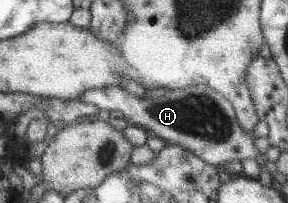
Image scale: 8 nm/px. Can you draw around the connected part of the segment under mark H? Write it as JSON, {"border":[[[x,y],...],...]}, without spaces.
{"border":[[[198,84],[184,90],[168,91],[151,98],[134,97],[119,85],[104,86],[86,90],[77,97],[82,103],[92,103],[102,111],[120,111],[128,125],[136,125],[152,137],[160,138],[166,144],[176,144],[191,151],[198,159],[221,168],[225,161],[256,159],[260,163],[264,157],[254,147],[254,135],[242,131],[235,118],[231,103],[210,86]]]}

